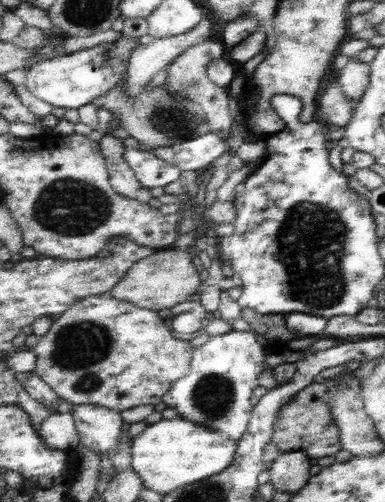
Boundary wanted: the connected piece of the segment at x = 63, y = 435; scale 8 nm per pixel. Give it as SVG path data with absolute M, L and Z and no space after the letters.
M51 413L37 431L42 441L55 450L80 447L75 421L69 413Z

